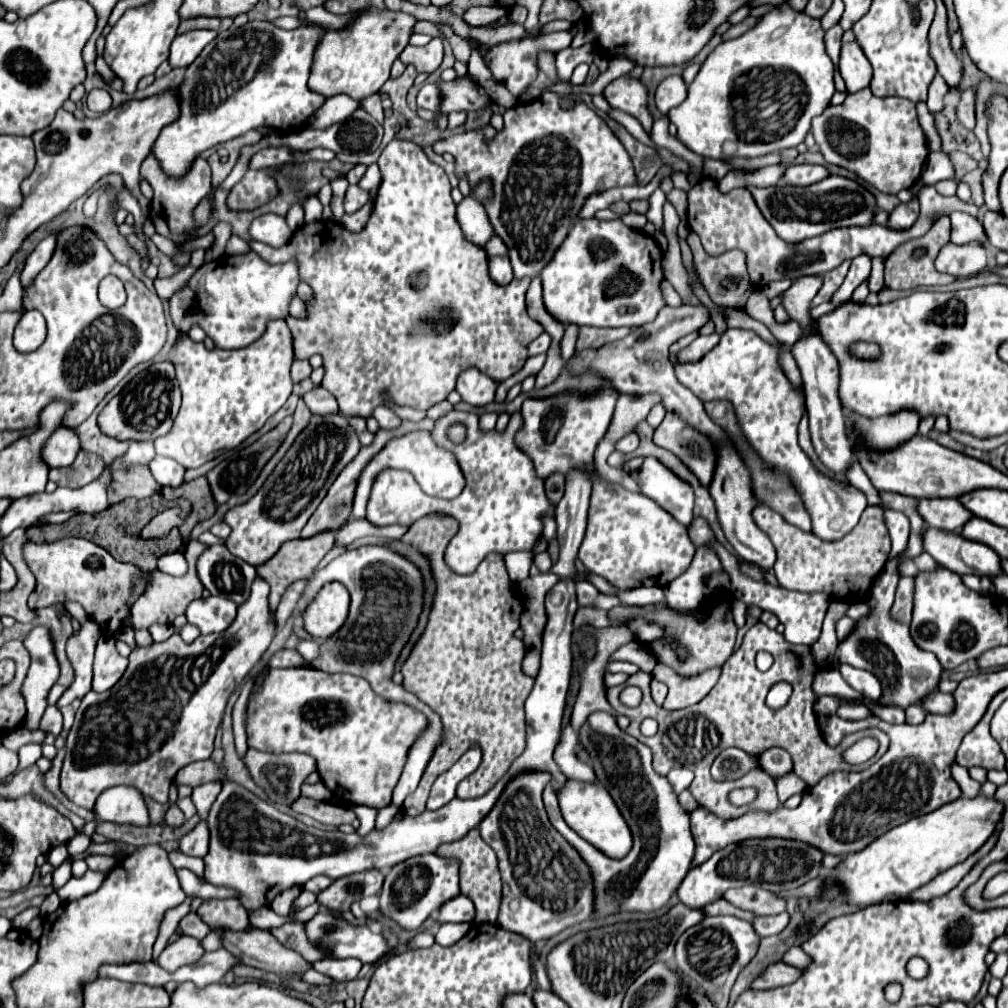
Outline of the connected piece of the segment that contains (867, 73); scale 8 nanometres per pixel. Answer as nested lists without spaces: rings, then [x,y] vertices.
[[[846,30],[842,34],[842,50],[840,50],[840,74],[846,82],[848,92],[856,92],[868,86],[872,78],[872,66],[868,58],[864,56],[856,34],[852,30]]]

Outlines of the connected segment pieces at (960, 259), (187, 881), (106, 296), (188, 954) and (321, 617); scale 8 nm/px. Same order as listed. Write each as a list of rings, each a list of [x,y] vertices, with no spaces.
[[[968,242],[968,244],[946,244],[938,258],[936,258],[936,268],[940,272],[948,272],[954,276],[968,276],[984,270],[988,266],[988,256],[986,256],[986,246],[982,242]]]
[[[178,870],[178,880],[182,884],[182,888],[186,890],[186,896],[188,898],[228,898],[228,896],[236,896],[234,890],[228,890],[228,888],[218,888],[218,886],[212,886],[208,884],[206,880],[198,878],[192,870]]]
[[[106,276],[100,282],[100,302],[108,308],[120,308],[126,302],[124,284],[116,276]]]
[[[182,936],[180,940],[176,940],[176,942],[172,942],[172,944],[168,944],[164,948],[156,962],[164,970],[174,972],[180,966],[186,966],[186,964],[196,962],[196,958],[200,958],[202,954],[204,954],[204,950],[202,950],[202,946],[200,946],[200,942],[196,938]]]
[[[340,582],[326,584],[314,602],[304,610],[304,628],[312,638],[330,638],[334,636],[348,618],[350,594]]]

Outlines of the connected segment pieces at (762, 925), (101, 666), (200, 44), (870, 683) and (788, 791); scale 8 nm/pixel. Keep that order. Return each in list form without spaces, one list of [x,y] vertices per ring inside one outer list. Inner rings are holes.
[[[784,912],[784,914],[776,914],[776,916],[756,916],[752,920],[752,926],[754,926],[756,934],[760,938],[764,938],[764,936],[780,934],[788,926],[788,922],[790,922],[790,916],[788,916],[788,912]]]
[[[100,638],[96,646],[96,656],[94,656],[94,680],[92,680],[92,690],[94,692],[104,692],[110,690],[124,674],[128,666],[128,658],[120,656],[114,648],[114,638]]]
[[[192,30],[182,36],[176,36],[170,48],[170,66],[172,68],[186,68],[202,50],[204,46],[216,38],[218,32],[214,30]]]
[[[840,664],[840,674],[862,696],[880,698],[880,692],[882,692],[880,682],[868,670],[860,670],[860,668],[854,668],[854,666],[848,666],[848,664]]]
[[[786,772],[784,776],[778,776],[774,782],[776,782],[776,792],[780,802],[788,800],[794,794],[802,794],[806,788],[806,784],[794,772]]]

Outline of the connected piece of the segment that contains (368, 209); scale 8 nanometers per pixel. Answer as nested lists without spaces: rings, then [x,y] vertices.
[[[366,204],[360,212],[344,214],[344,216],[342,216],[342,220],[340,220],[340,224],[342,224],[342,226],[346,226],[348,230],[352,230],[352,232],[358,232],[358,230],[362,230],[362,226],[368,222],[370,214],[372,214],[372,204]]]

